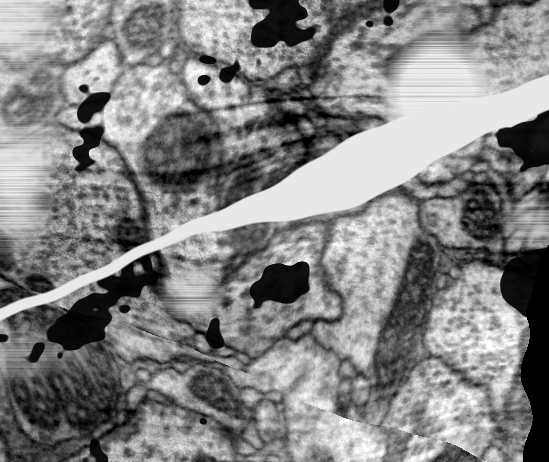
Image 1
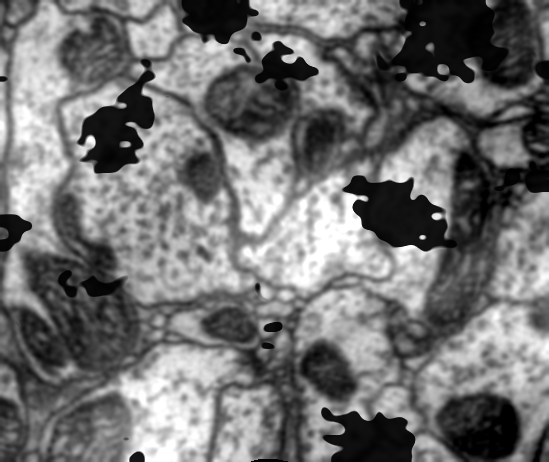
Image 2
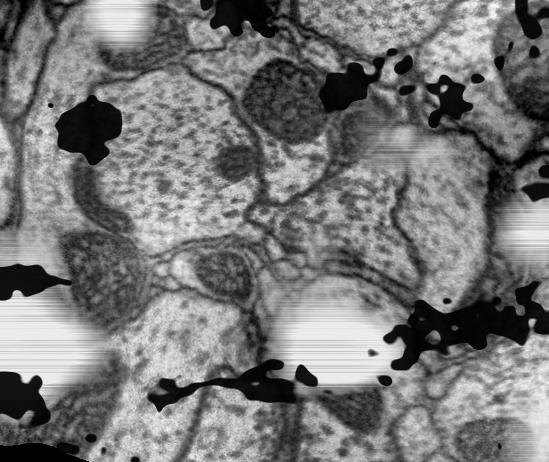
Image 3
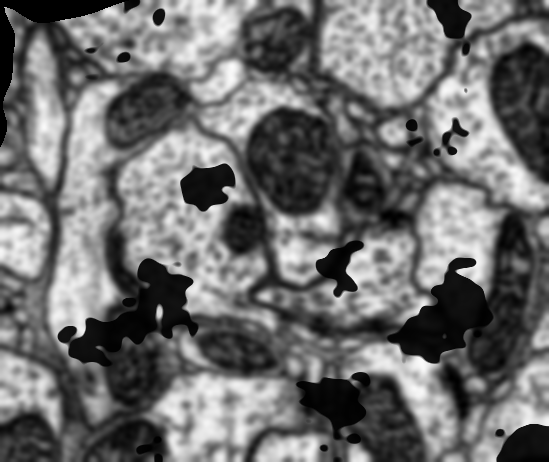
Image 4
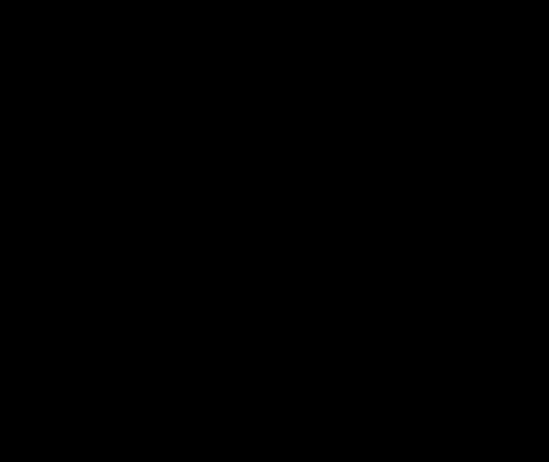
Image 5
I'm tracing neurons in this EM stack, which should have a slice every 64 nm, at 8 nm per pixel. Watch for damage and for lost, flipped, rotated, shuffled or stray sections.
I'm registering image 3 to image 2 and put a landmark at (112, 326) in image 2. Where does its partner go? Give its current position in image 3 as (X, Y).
(122, 282)

